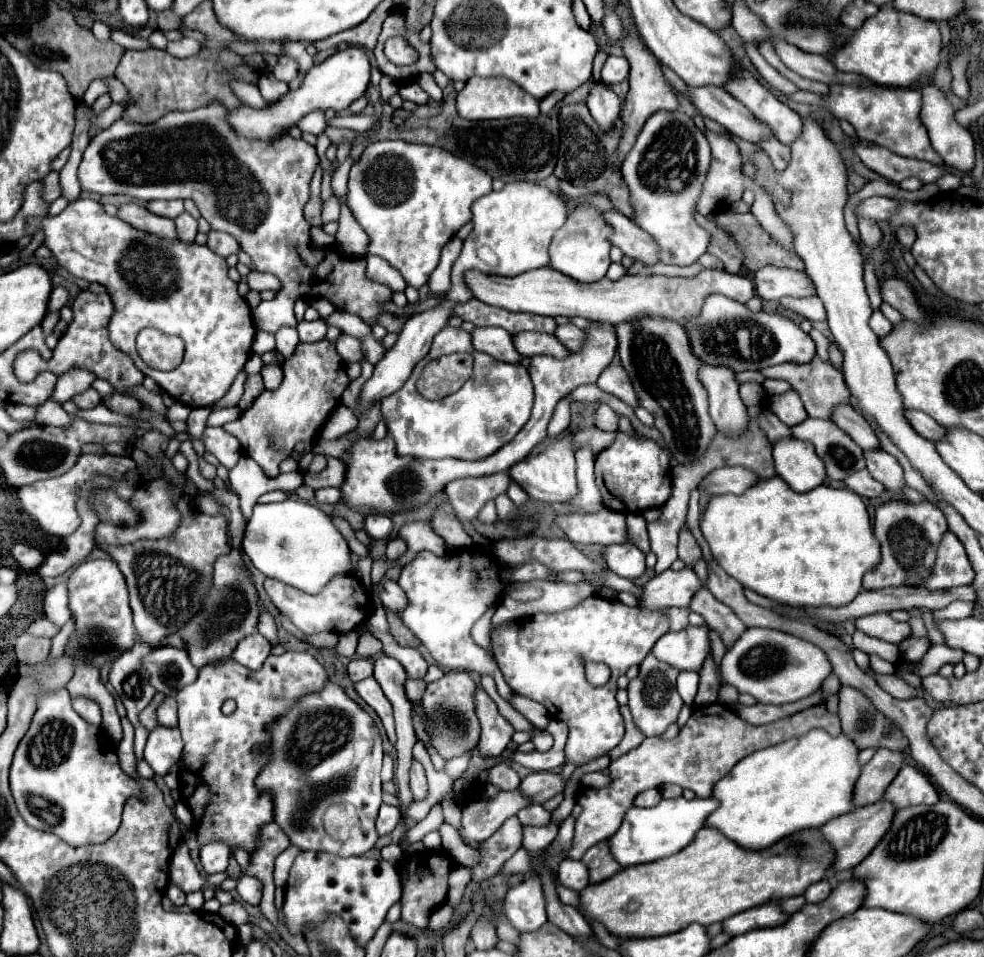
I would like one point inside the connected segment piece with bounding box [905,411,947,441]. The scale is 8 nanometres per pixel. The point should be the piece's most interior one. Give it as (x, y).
(927, 426)

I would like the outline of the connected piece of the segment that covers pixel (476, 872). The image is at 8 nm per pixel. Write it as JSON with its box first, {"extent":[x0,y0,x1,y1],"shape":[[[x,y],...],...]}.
{"extent":[469,819,521,883],"shape":[[[507,819],[489,839],[479,843],[479,863],[469,867],[475,883],[481,883],[501,871],[507,859],[521,847],[519,819]]]}

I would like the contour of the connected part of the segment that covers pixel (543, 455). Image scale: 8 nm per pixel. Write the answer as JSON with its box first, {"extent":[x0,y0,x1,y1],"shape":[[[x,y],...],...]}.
{"extent":[509,435,577,503],"shape":[[[563,435],[555,441],[543,441],[543,449],[537,455],[527,455],[523,461],[515,463],[509,469],[509,477],[519,483],[533,499],[545,503],[563,503],[569,501],[577,493],[577,479],[575,479],[575,457],[573,457],[573,437]]]}

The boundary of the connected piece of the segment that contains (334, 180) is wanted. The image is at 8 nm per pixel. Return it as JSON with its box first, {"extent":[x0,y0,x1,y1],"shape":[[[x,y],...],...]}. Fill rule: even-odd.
{"extent":[331,159,353,203],"shape":[[[347,159],[343,165],[339,165],[331,177],[331,189],[333,193],[343,201],[347,203],[347,175],[349,175],[349,169],[351,169],[353,161]]]}

